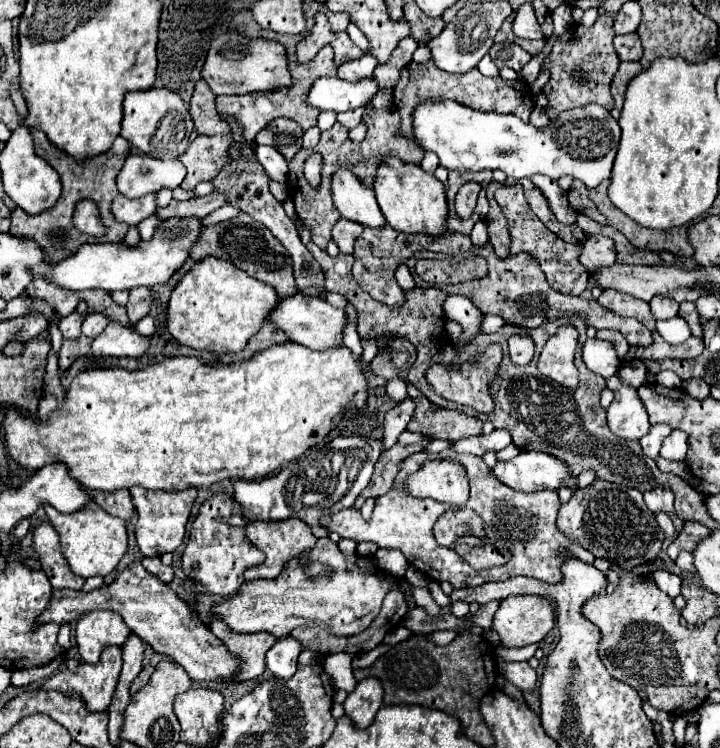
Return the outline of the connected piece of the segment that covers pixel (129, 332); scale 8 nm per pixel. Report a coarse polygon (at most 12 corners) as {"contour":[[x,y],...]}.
{"contour":[[110,322],[94,356],[142,356],[150,346],[134,326]]}

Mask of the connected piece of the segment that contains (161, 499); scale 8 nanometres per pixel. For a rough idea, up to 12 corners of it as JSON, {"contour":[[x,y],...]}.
{"contour":[[132,488],[142,556],[174,552],[196,488]]}

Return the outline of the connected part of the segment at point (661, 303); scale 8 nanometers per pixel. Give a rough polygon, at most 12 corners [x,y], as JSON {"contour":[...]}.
{"contour":[[656,296],[652,314],[656,320],[668,320],[678,314],[676,300]]}

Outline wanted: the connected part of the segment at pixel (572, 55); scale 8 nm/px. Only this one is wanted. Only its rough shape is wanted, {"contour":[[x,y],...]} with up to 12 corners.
{"contour":[[610,14],[554,44],[542,90],[550,120],[596,102],[614,108],[620,58]]}

